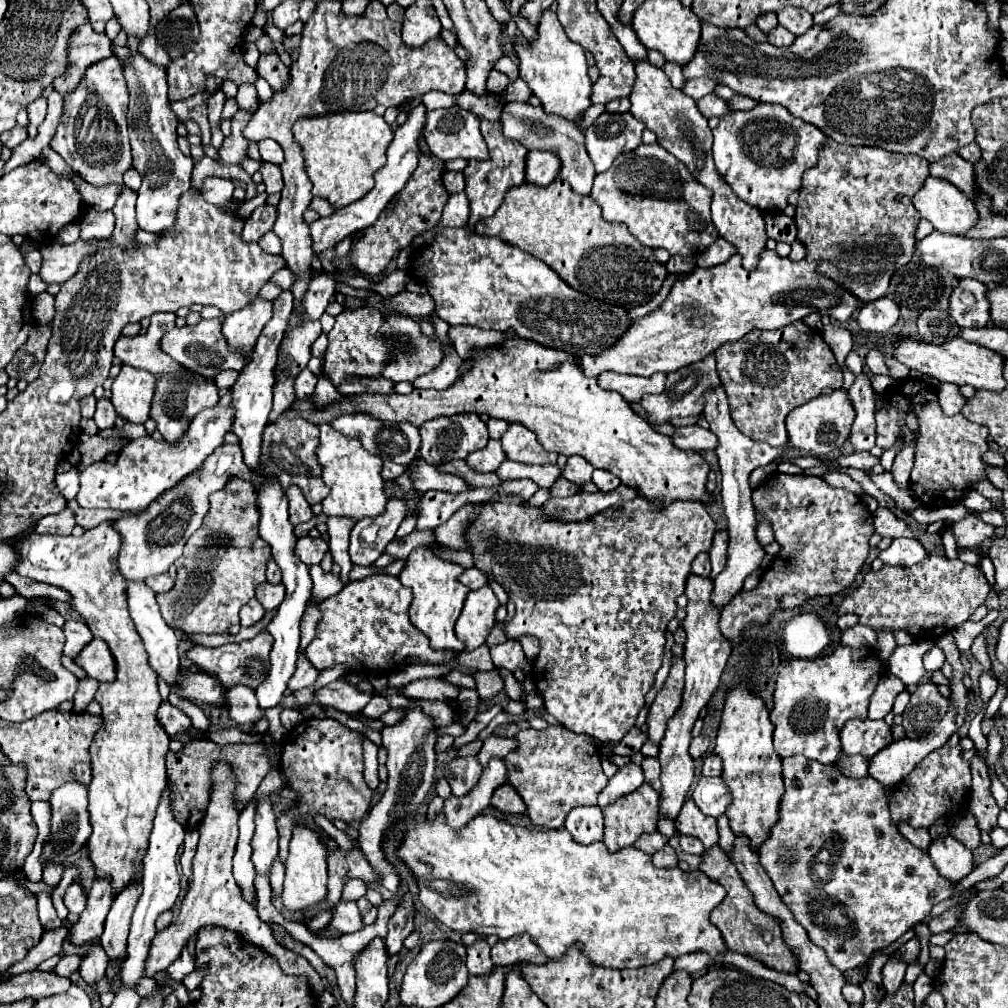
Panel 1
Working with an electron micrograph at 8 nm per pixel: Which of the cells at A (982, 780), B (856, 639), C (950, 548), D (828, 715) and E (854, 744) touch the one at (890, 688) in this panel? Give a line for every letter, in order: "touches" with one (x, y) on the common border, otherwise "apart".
A: apart
B: apart
C: apart
D: touches (873, 692)
E: touches (874, 719)

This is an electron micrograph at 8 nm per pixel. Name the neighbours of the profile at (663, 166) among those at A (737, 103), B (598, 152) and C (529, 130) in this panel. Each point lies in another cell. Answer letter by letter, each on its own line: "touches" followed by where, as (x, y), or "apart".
A: apart
B: touches (616, 157)
C: touches (592, 183)

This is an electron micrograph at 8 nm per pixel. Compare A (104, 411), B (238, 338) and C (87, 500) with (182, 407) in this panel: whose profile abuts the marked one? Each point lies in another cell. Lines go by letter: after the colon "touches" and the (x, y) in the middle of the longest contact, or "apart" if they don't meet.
A: apart
B: apart
C: touches (189, 426)

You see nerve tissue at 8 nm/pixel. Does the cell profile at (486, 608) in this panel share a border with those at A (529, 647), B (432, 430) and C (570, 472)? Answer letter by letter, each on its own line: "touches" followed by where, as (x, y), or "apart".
A: apart
B: apart
C: apart

